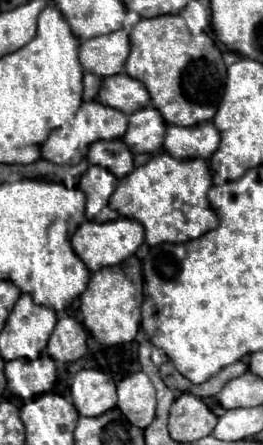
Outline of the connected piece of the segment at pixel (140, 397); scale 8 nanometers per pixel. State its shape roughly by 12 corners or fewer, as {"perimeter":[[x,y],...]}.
{"perimeter":[[146,373],[118,383],[118,409],[138,429],[152,423],[156,399]]}

